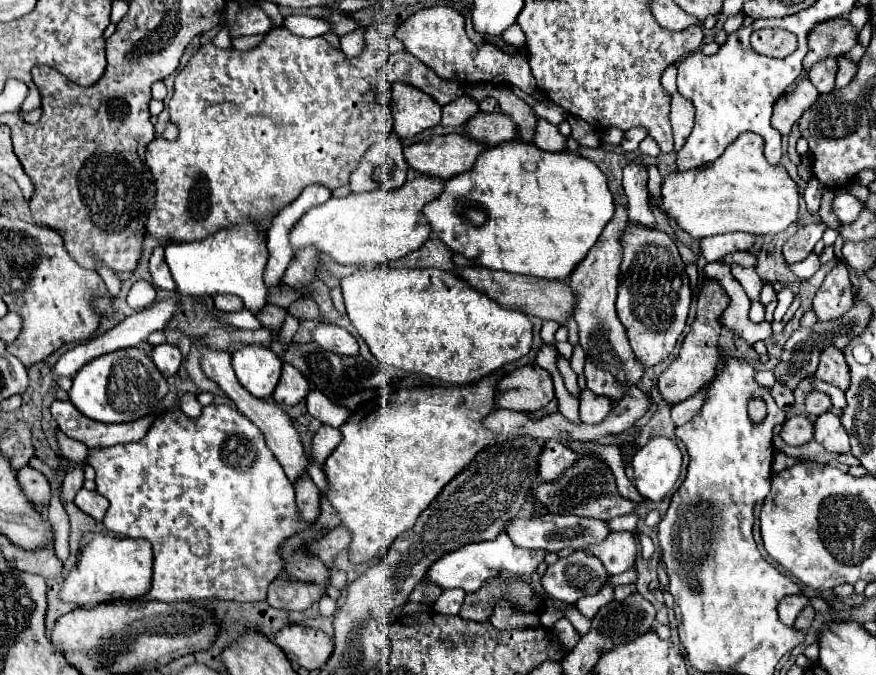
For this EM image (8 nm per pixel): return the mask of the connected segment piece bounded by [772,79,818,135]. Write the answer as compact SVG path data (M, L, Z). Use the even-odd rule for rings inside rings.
M804 79L804 83L800 83L796 87L796 91L784 95L774 105L774 115L772 115L774 129L780 135L788 135L790 129L792 129L792 125L800 119L802 111L806 111L808 107L812 107L816 101L818 101L816 87L808 79Z

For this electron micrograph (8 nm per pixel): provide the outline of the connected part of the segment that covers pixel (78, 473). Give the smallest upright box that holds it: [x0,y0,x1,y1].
[56,429,88,501]

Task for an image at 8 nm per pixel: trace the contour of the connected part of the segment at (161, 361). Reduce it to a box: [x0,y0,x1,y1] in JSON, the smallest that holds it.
[152,345,182,377]

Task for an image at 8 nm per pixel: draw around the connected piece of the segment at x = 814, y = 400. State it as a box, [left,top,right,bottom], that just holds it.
[806,391,832,415]

